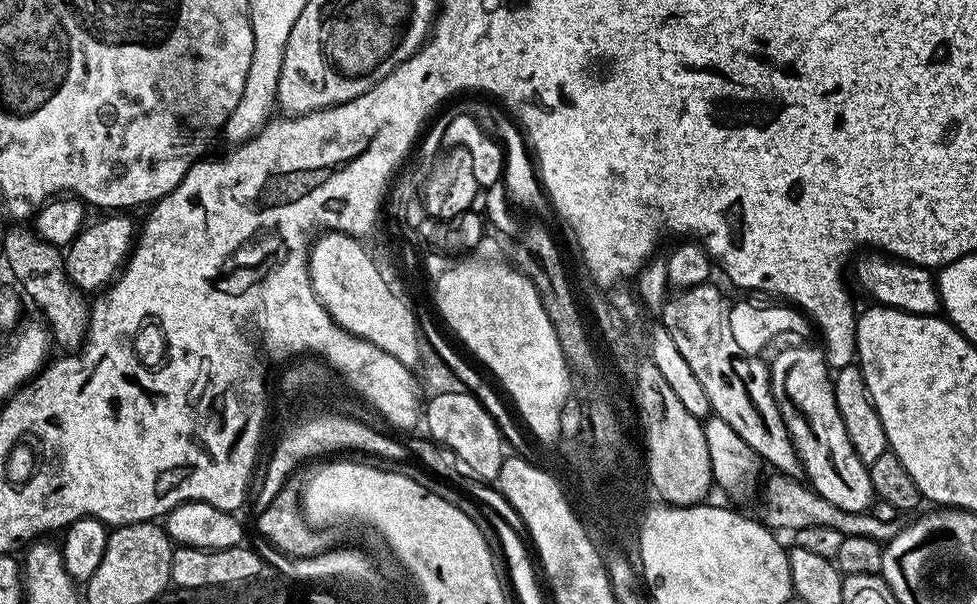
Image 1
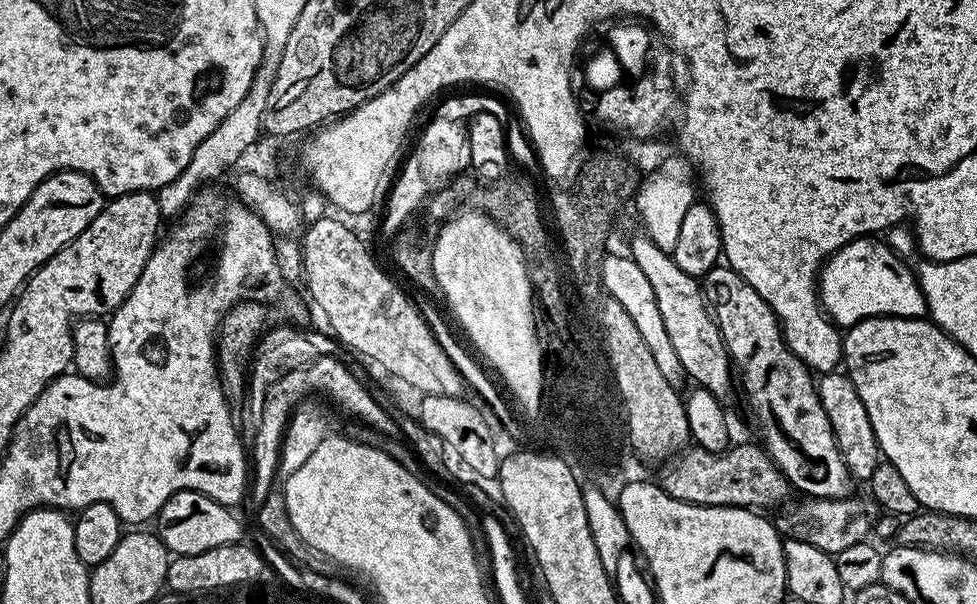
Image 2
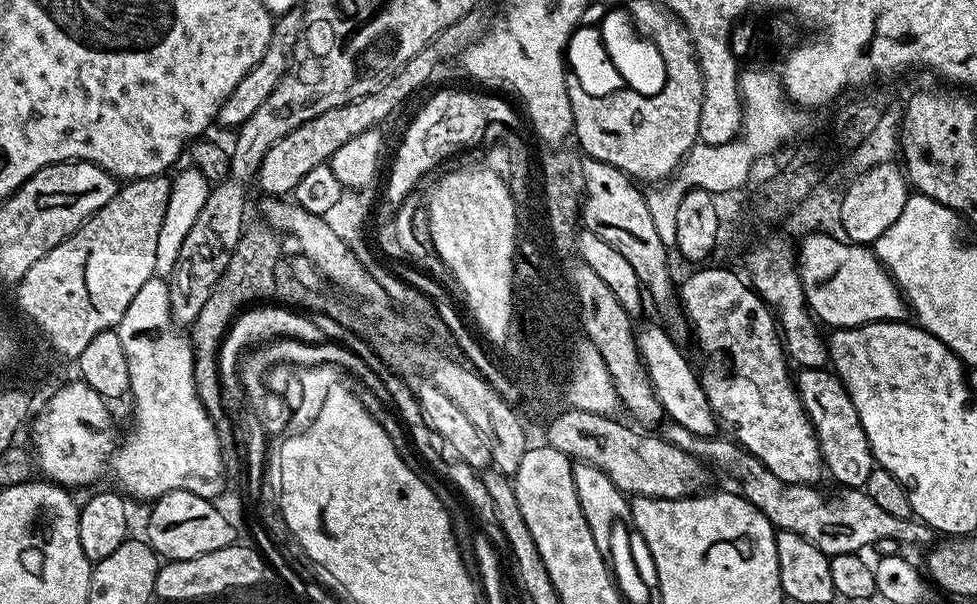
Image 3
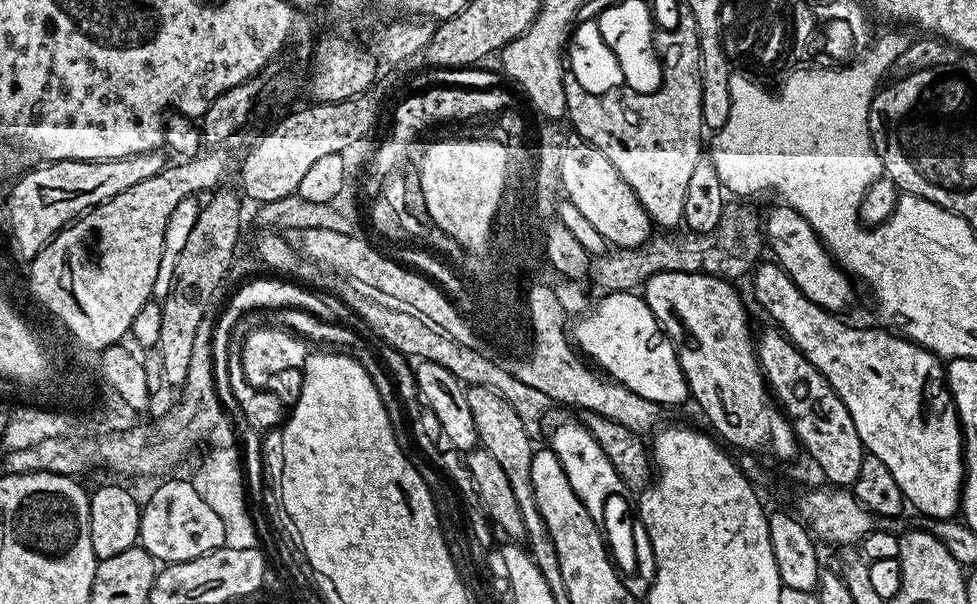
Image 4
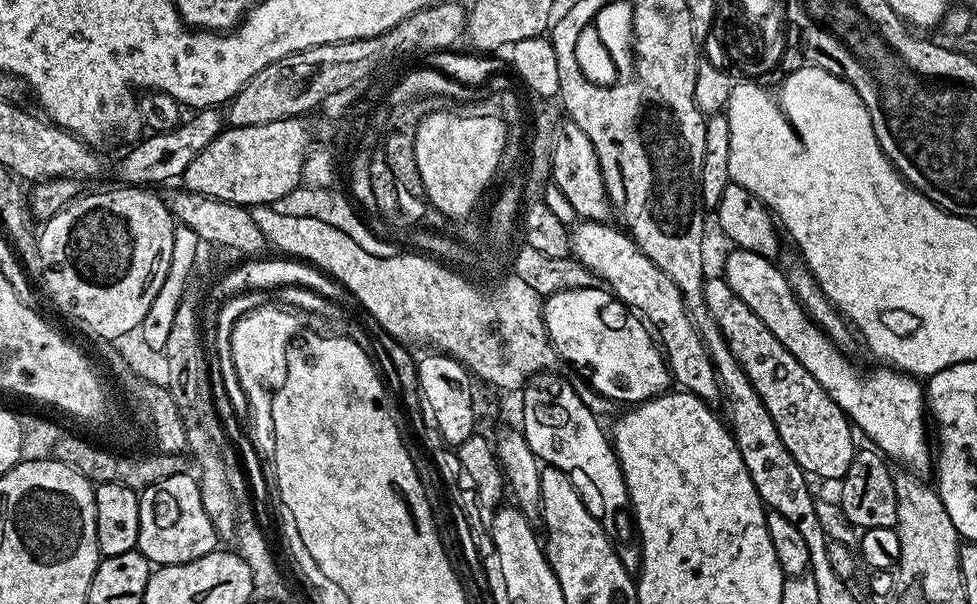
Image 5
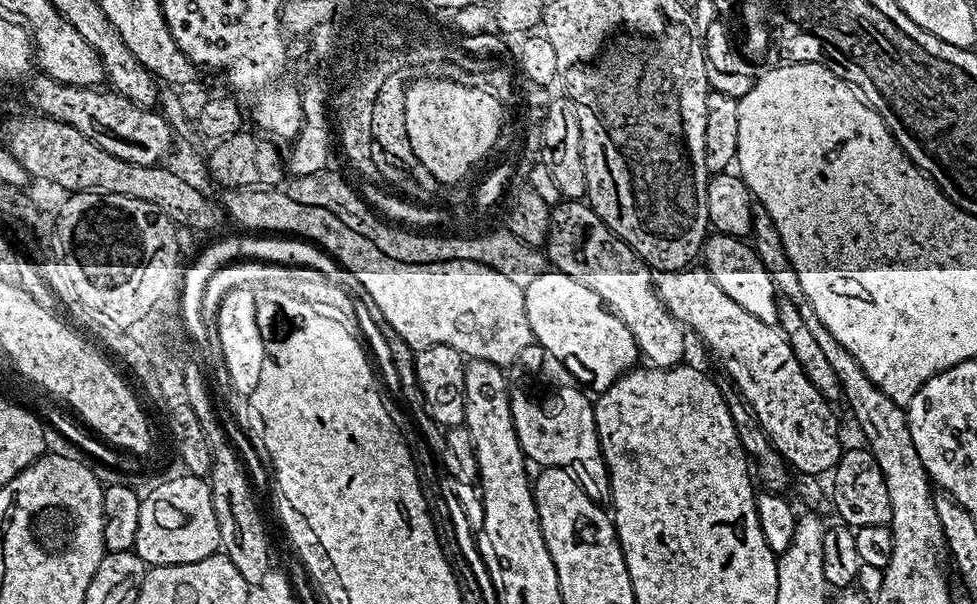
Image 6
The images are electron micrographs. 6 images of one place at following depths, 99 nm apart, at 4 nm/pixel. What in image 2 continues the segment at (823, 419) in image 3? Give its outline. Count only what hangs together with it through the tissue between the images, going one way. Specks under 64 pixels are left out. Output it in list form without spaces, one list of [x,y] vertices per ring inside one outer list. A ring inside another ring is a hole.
[[[843,371],[825,372],[816,380],[816,393],[822,402],[822,410],[826,410],[826,418],[830,418],[836,448],[846,462],[848,473],[852,475],[853,481],[868,481],[870,474],[874,474],[874,470],[878,470],[882,463],[882,453],[874,426],[870,426],[870,414],[866,414],[866,406],[862,406],[862,398],[858,398],[854,382],[850,382]]]

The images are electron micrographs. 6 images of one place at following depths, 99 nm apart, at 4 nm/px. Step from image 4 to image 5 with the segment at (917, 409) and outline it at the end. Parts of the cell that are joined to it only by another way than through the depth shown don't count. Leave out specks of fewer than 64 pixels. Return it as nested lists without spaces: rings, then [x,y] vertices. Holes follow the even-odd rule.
[[[733,247],[731,251],[732,253],[724,260],[722,275],[734,290],[734,294],[738,294],[738,298],[742,298],[742,302],[746,302],[746,306],[750,306],[750,310],[754,310],[754,314],[758,314],[758,318],[762,318],[762,322],[770,330],[770,334],[774,334],[774,338],[778,338],[778,342],[782,342],[782,346],[786,346],[786,350],[790,350],[790,354],[794,354],[794,358],[798,358],[798,362],[802,362],[802,366],[806,366],[806,370],[814,378],[814,382],[818,382],[818,386],[822,386],[822,390],[826,390],[826,394],[830,394],[830,398],[841,408],[849,421],[859,431],[861,428],[873,440],[869,441],[885,457],[897,456],[900,459],[897,461],[904,468],[911,469],[917,474],[923,473],[922,470],[927,464],[929,467],[930,452],[928,456],[928,436],[924,433],[926,392],[921,381],[917,377],[907,375],[891,366],[876,366],[880,368],[872,368],[869,372],[855,368],[852,365],[853,361],[841,353],[820,326],[808,316],[795,293],[792,292],[791,286],[788,285],[784,273],[769,257],[759,256],[745,248]]]

